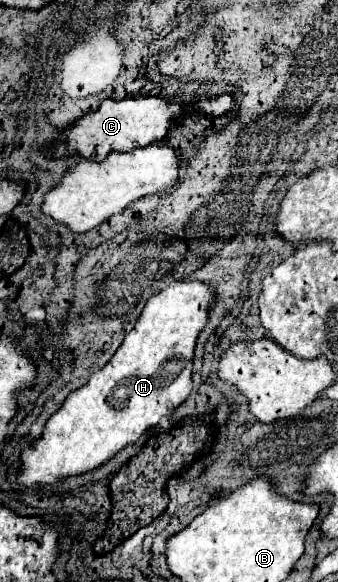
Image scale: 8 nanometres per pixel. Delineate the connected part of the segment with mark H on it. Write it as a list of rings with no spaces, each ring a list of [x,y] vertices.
[[[172,282],[168,288],[164,288],[160,294],[154,294],[134,330],[130,330],[116,350],[116,354],[110,358],[110,362],[94,372],[90,380],[74,390],[64,404],[48,418],[42,434],[28,446],[22,448],[22,458],[18,466],[18,484],[22,488],[30,488],[34,484],[56,484],[62,478],[80,476],[86,472],[92,472],[112,460],[120,450],[126,446],[138,442],[142,434],[154,426],[160,424],[164,416],[170,416],[176,406],[180,406],[188,394],[192,392],[192,358],[194,358],[194,346],[200,330],[208,322],[206,310],[214,302],[214,288],[204,282]]]

